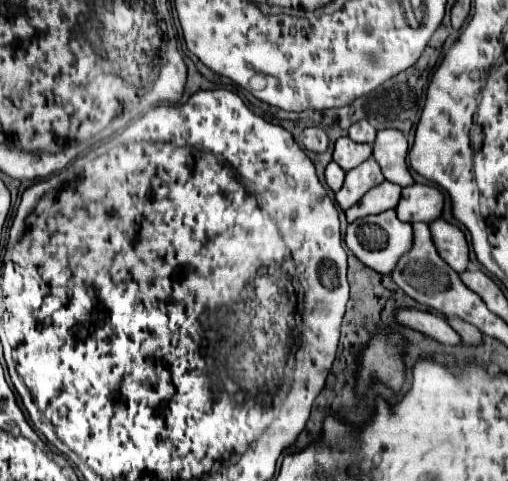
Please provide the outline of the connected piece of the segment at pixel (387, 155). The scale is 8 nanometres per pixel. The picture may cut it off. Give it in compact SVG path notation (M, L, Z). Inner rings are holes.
M380 130L374 142L374 160L380 164L388 182L408 186L414 184L414 178L406 166L408 140L400 130Z

